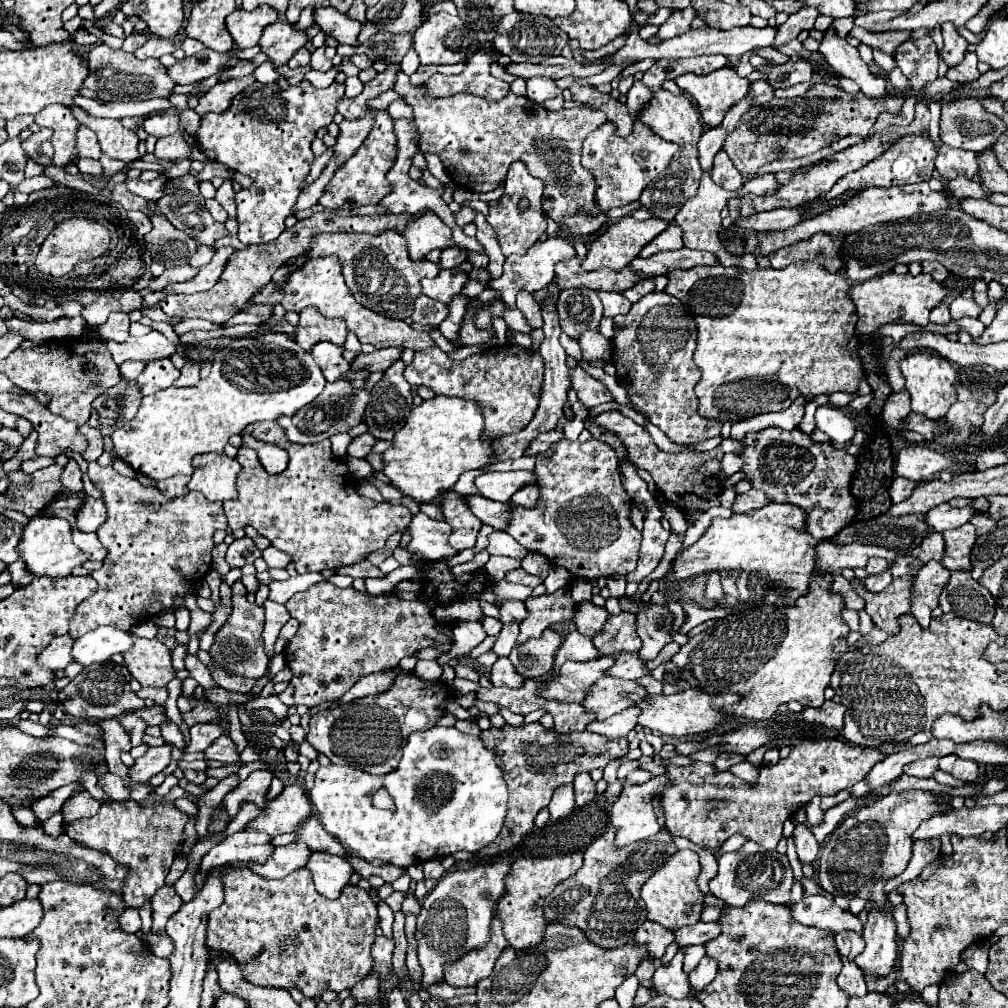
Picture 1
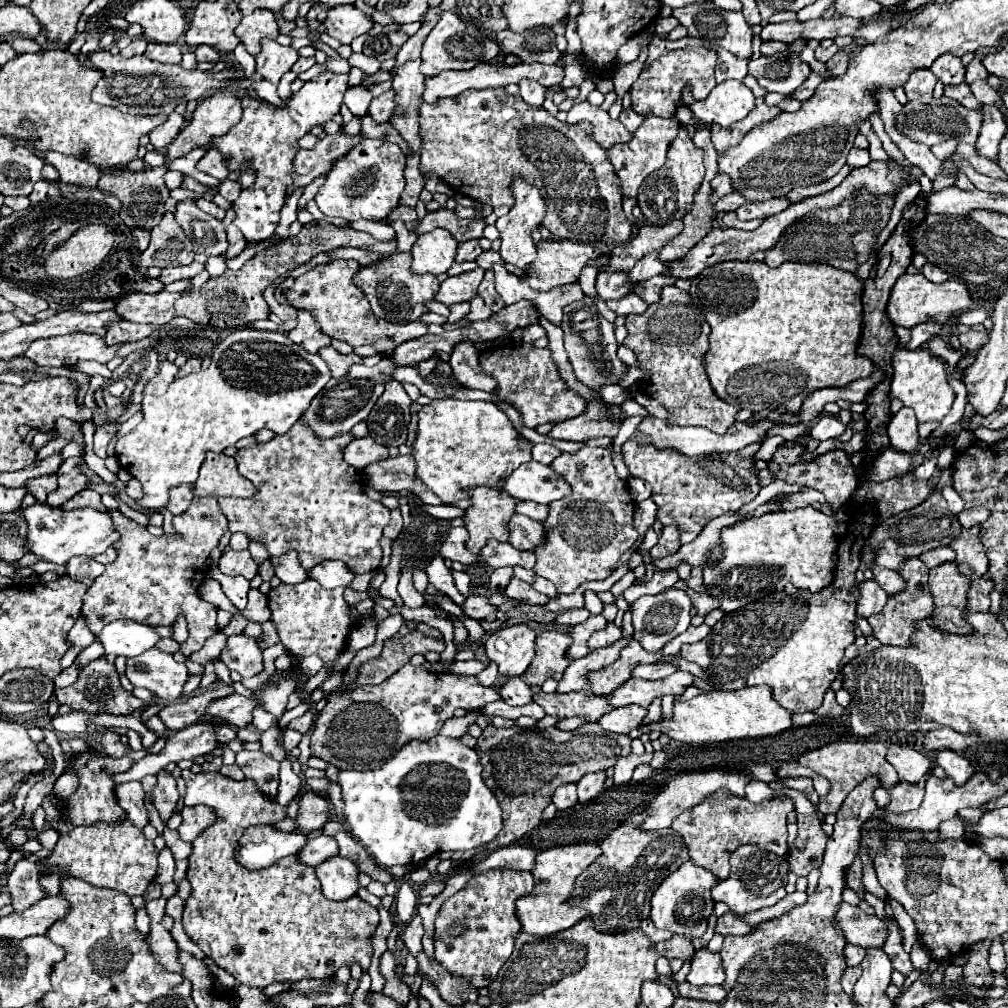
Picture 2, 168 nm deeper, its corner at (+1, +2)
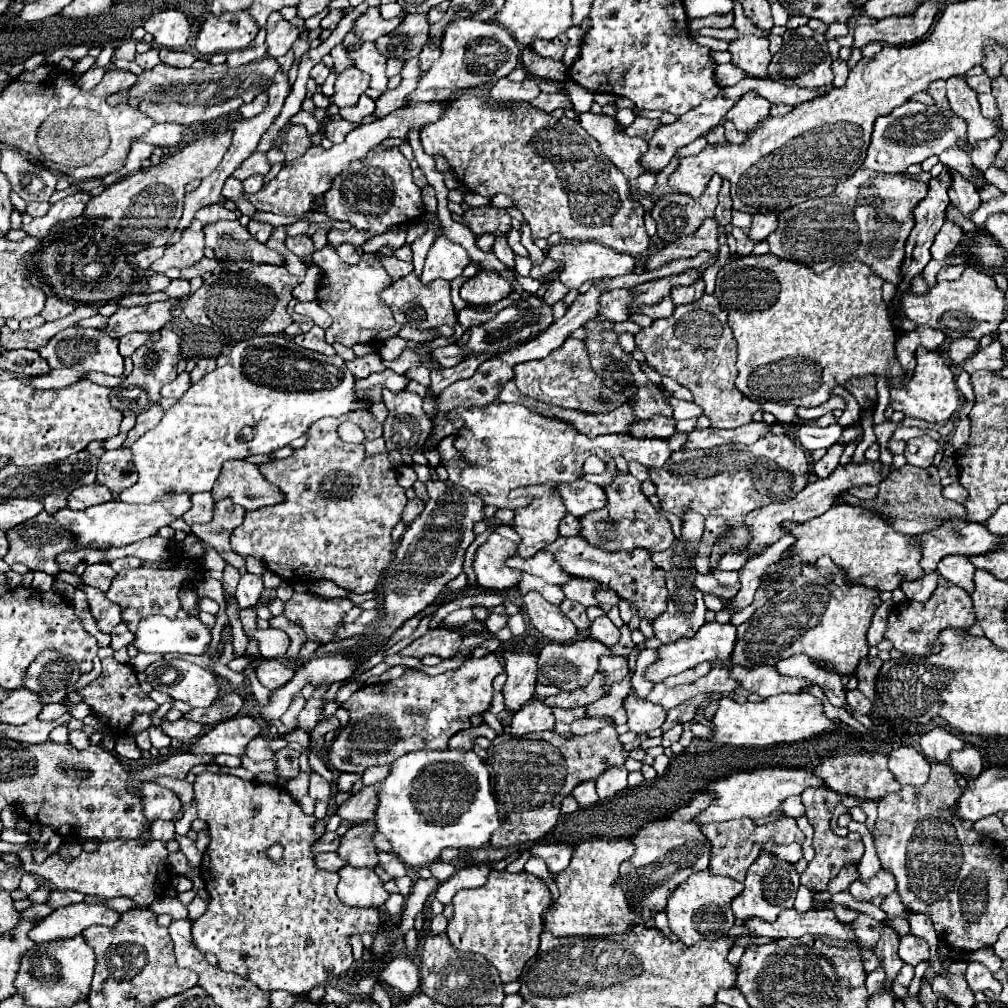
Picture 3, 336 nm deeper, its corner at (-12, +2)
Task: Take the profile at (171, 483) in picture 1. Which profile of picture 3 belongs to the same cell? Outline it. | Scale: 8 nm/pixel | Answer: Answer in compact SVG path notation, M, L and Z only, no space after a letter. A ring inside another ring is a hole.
M203 492L203 494L193 494L191 496L191 510L185 512L183 520L193 526L193 524L203 524L203 522L209 522L213 518L213 496L209 492Z

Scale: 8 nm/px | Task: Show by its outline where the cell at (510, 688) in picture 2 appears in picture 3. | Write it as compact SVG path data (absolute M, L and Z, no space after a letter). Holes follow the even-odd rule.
M531 698L519 712L513 714L511 722L513 736L525 736L531 732L545 732L545 730L555 730L555 716L543 704L543 700Z

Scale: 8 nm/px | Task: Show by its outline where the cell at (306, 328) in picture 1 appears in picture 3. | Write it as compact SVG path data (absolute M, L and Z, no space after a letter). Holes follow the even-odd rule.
M313 326L307 334L299 334L293 338L293 342L301 348L307 348L307 350L315 350L315 352L321 352L321 354L327 354L327 356L333 356L335 350L333 346L329 346L325 342L325 330L319 328L319 326Z

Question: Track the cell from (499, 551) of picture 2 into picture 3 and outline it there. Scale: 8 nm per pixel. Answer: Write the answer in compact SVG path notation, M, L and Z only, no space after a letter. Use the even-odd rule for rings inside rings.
M541 552L539 556L533 556L533 558L515 556L513 560L507 560L507 566L527 572L527 574L533 574L533 576L539 576L551 584L557 584L557 586L563 586L573 578L557 564L557 560L551 552Z

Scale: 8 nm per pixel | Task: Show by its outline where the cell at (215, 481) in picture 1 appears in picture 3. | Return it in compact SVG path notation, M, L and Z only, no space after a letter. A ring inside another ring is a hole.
M229 460L223 464L223 472L213 486L213 498L231 498L245 510L259 510L285 500L283 492L275 484L263 480L257 466L245 460Z

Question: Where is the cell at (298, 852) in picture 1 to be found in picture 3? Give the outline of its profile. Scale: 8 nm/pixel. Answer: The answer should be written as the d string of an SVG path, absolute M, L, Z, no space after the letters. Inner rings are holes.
M369 820L365 824L351 826L351 830L343 836L343 844L339 846L339 856L345 858L351 866L377 866L377 848L373 844L373 836L377 832L375 820Z

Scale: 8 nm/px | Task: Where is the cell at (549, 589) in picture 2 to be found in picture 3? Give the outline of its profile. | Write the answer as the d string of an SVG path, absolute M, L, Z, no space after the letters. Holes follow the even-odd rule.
M565 598L559 608L561 608L561 612L577 626L577 630L589 630L591 622L589 622L589 618L587 618L587 614L585 614L585 608L583 608L579 602Z

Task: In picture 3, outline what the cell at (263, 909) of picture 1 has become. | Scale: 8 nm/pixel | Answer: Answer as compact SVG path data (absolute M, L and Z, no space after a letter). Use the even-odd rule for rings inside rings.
M203 772L197 776L195 800L199 818L207 822L211 842L201 862L201 878L211 896L207 912L193 922L193 942L201 954L215 954L217 966L225 972L235 972L241 978L255 982L261 990L285 990L301 994L313 986L321 986L327 978L347 972L353 964L353 954L347 938L351 934L379 930L379 912L375 908L343 906L335 894L339 876L317 868L311 852L315 840L315 816L303 814L299 802L275 784L241 780L225 772ZM273 844L283 846L283 858L273 862L267 850Z

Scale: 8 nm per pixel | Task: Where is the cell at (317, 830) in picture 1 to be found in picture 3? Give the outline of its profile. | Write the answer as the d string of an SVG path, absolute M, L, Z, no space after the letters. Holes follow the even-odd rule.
M379 852L379 864L385 868L385 872L387 872L391 878L399 878L399 876L405 876L405 874L407 874L405 864L403 864L395 854Z

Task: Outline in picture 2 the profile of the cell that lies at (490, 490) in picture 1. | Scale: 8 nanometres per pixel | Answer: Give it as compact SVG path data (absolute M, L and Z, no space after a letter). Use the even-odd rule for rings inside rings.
M530 460L506 476L500 490L516 500L550 504L552 500L566 496L566 492L570 492L570 486L564 484L564 480L550 466Z

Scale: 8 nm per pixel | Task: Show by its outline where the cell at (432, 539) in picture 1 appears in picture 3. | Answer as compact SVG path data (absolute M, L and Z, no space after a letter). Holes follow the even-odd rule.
M493 532L475 554L473 570L477 574L479 586L491 590L517 588L521 582L521 572L505 566L505 560L513 556L517 556L515 544L511 540L501 538L497 532Z

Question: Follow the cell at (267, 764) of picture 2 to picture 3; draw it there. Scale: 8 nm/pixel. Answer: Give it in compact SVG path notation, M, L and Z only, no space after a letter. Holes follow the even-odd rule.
M283 748L277 752L277 774L287 776L289 780L295 778L299 774L299 756L301 752L291 750L291 748Z

